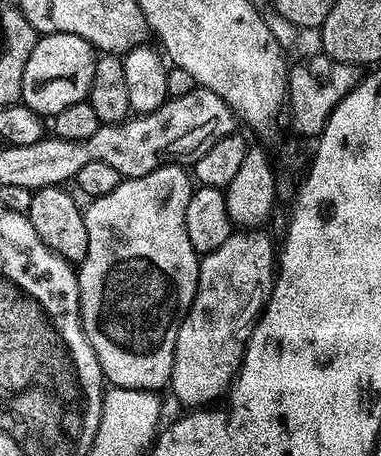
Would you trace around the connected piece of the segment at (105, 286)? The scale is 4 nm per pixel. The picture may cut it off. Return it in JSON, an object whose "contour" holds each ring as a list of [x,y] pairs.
{"contour":[[[165,164],[157,170],[151,170],[146,176],[125,178],[106,196],[93,198],[87,203],[84,210],[84,223],[86,224],[86,256],[78,263],[78,288],[80,289],[80,319],[84,325],[84,334],[88,337],[90,348],[94,348],[94,356],[98,356],[98,364],[102,368],[105,379],[112,386],[122,388],[138,388],[139,390],[163,391],[171,383],[172,369],[174,368],[174,344],[178,336],[181,320],[188,315],[190,304],[198,288],[198,272],[200,271],[200,258],[196,253],[194,244],[190,244],[190,236],[186,236],[186,204],[190,204],[190,196],[194,189],[193,179],[183,170],[180,164]]]}

